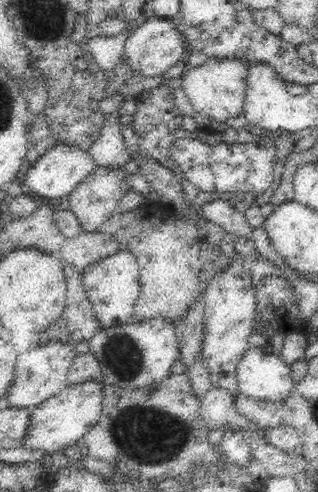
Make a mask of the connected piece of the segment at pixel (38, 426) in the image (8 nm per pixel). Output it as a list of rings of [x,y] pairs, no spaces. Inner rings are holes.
[[[91,379],[85,383],[66,386],[57,395],[46,399],[45,403],[40,403],[39,407],[32,409],[29,418],[29,427],[23,440],[23,448],[30,449],[32,452],[43,452],[49,463],[55,462],[57,455],[62,449],[78,444],[79,440],[99,421],[102,414],[103,388],[106,383],[101,379]]]

